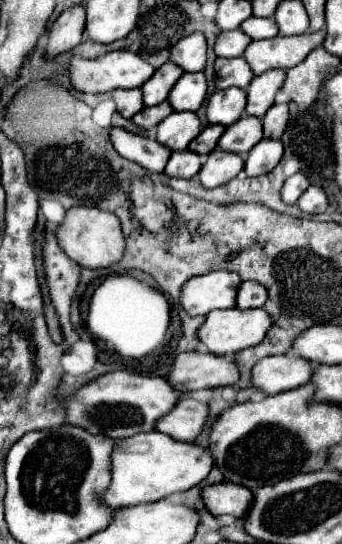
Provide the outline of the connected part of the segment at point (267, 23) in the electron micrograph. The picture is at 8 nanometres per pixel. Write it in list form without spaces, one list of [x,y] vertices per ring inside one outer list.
[[[251,16],[249,20],[245,20],[241,24],[241,30],[251,36],[253,40],[261,40],[261,38],[273,38],[279,34],[277,22],[275,18],[259,18],[259,16]]]

